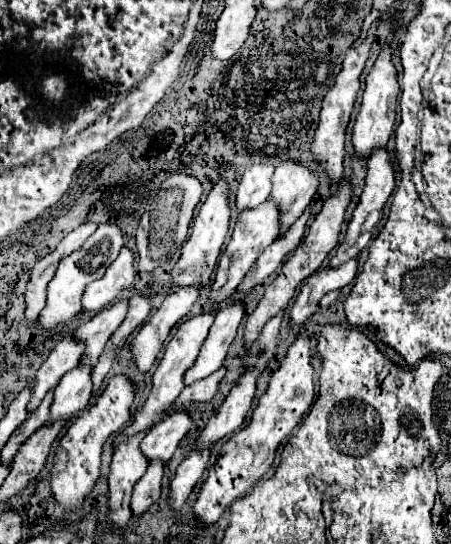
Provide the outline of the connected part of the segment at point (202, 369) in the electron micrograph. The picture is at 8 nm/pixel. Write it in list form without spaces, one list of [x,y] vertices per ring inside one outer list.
[[[230,304],[226,308],[222,308],[208,332],[208,338],[204,340],[200,354],[194,362],[194,366],[184,374],[184,384],[190,386],[202,378],[208,378],[212,372],[216,372],[222,364],[224,358],[228,354],[228,346],[232,344],[236,330],[242,322],[244,316],[244,306],[238,304]]]

